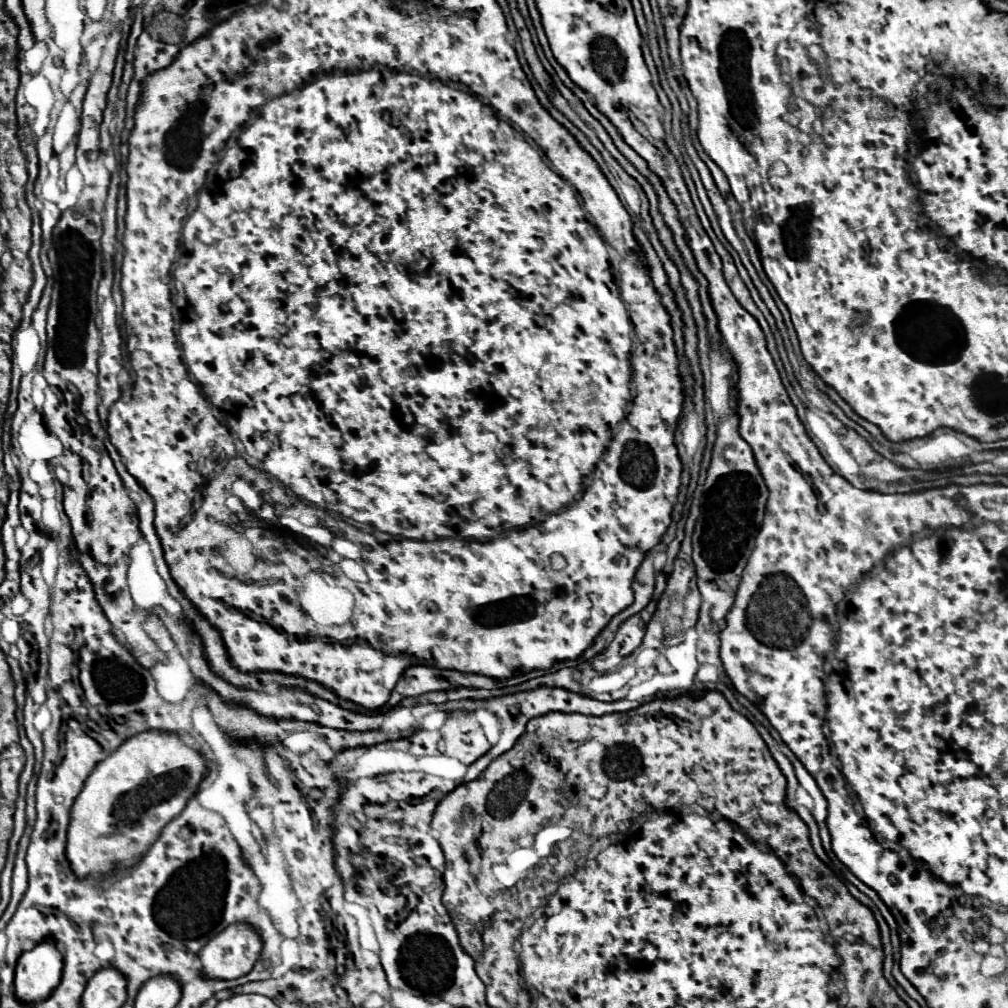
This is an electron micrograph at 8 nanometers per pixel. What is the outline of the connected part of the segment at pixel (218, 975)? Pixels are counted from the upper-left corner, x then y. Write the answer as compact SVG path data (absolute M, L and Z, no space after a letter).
M237 923L237 925L229 925L225 931L221 931L219 935L215 935L201 951L199 951L199 961L203 965L201 973L207 979L223 979L223 981L231 981L231 979L239 979L243 975L247 975L251 971L251 967L255 965L255 961L259 959L261 953L261 939L257 935L257 931L247 925L247 923Z

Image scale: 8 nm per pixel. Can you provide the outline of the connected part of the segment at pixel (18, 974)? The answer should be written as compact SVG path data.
M43 941L39 945L35 945L31 951L25 951L19 961L17 961L17 969L15 969L15 997L25 1003L25 1005L35 1005L45 1001L55 987L61 981L61 969L63 969L63 961L61 961L61 953L57 951L53 941Z

